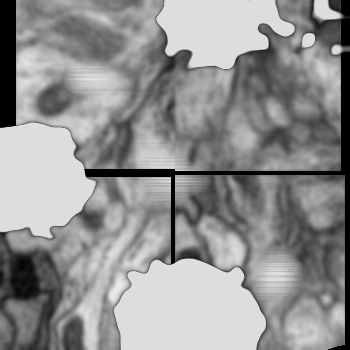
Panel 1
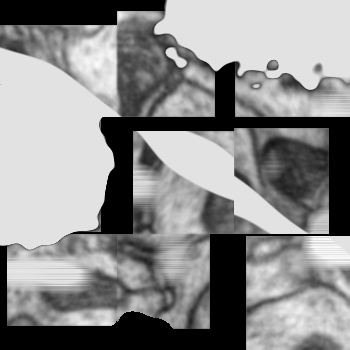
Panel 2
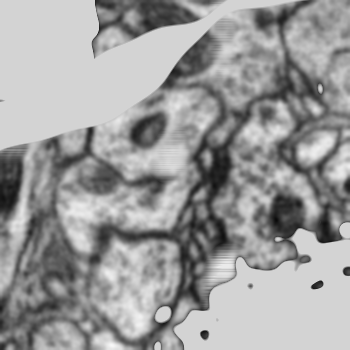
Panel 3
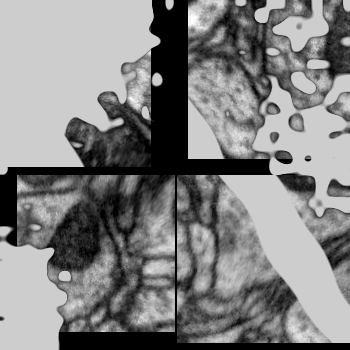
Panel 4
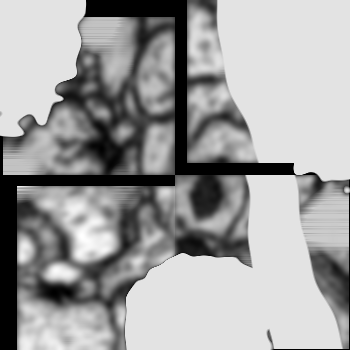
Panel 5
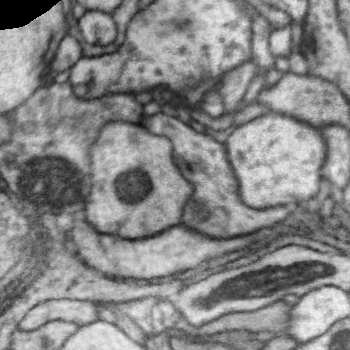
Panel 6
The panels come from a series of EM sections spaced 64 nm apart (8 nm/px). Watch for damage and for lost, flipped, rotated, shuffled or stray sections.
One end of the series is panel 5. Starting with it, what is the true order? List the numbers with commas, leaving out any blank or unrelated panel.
5, 6, 3, 1, 4, 2

